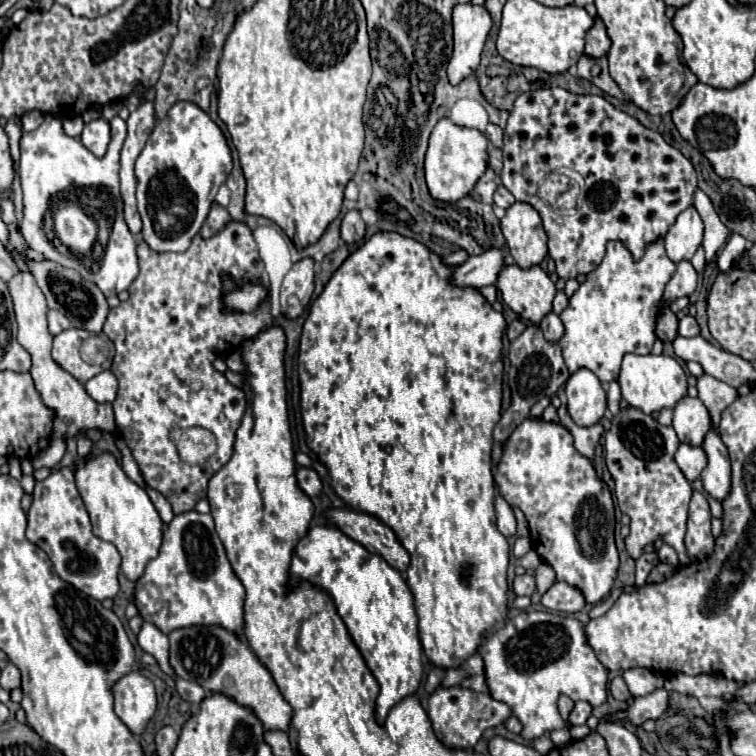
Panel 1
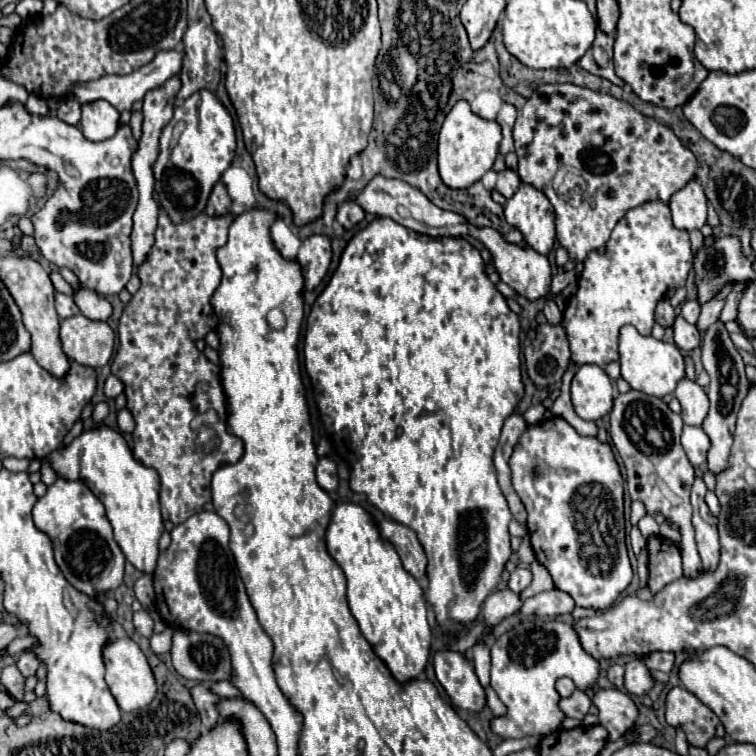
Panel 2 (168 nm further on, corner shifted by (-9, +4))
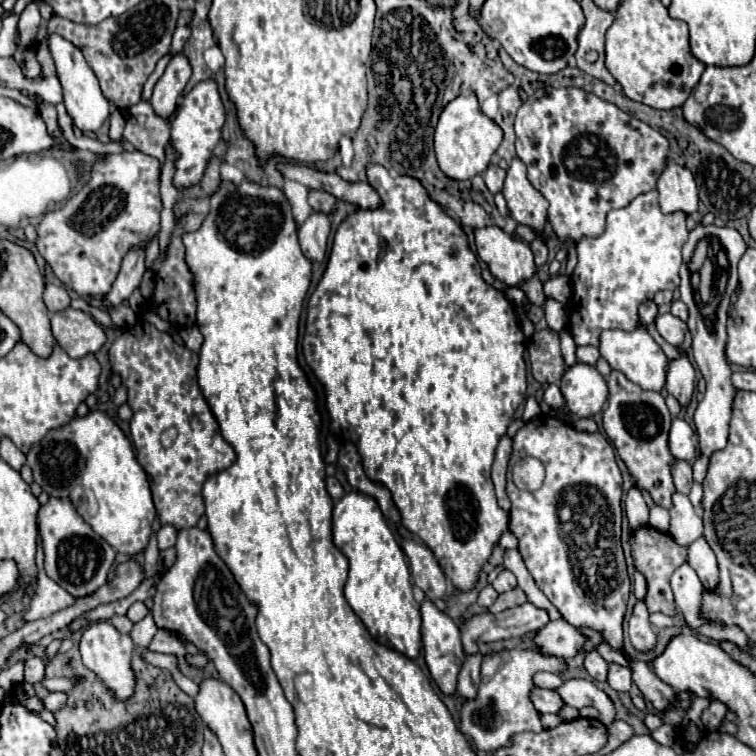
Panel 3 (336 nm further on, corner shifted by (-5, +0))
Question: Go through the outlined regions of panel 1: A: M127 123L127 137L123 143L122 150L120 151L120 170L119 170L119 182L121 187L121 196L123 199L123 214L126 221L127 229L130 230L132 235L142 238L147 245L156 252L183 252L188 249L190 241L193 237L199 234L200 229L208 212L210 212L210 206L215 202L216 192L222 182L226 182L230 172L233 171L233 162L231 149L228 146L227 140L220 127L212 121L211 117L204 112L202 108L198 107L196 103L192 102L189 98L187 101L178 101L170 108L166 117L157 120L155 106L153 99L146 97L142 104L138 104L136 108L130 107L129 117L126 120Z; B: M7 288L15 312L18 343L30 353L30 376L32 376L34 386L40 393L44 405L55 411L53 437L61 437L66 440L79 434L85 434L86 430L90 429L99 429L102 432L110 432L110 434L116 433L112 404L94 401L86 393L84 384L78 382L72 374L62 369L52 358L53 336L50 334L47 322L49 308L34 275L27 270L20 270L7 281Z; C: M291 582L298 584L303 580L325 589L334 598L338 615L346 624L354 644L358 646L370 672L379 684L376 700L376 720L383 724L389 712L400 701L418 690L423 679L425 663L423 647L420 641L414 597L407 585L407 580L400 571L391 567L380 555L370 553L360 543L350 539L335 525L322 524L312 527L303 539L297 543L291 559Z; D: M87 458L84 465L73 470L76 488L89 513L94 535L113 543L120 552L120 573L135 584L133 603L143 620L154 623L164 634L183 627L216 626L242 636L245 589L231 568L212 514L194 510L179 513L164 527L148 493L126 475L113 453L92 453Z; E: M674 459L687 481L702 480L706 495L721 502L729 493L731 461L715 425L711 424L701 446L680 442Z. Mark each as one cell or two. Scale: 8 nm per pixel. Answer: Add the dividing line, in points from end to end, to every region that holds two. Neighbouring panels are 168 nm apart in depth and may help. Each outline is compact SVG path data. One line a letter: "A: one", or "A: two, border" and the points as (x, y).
A: two, border (157, 120), (134, 162), (137, 179), (134, 193), (142, 223), (138, 236)
B: one
C: one
D: two, border (164, 527), (157, 555), (147, 563), (143, 573), (134, 583)
E: two, border (701, 445), (705, 452), (706, 464), (699, 474), (700, 477)

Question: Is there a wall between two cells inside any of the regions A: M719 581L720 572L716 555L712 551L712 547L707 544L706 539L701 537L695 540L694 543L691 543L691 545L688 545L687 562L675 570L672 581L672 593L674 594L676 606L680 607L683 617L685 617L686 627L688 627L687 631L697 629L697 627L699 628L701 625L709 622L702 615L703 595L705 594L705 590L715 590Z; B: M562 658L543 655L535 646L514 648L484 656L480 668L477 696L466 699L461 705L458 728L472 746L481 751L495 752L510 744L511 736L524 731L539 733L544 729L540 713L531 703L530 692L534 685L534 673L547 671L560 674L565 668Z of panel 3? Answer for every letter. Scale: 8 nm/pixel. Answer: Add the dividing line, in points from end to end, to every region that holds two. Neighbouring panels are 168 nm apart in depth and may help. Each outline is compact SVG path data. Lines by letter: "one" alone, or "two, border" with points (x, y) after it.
A: two, border (688, 562), (698, 576), (700, 583), (706, 589)
B: one

